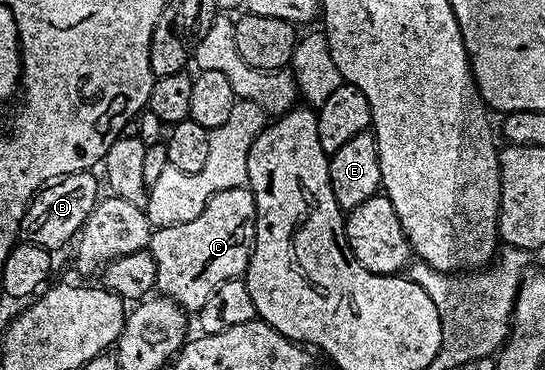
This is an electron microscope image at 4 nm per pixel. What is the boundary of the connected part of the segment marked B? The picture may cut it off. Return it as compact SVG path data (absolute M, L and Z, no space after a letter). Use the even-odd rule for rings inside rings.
M92 170L76 171L70 175L64 175L61 179L46 183L33 196L29 208L25 211L19 232L20 238L24 242L45 247L51 253L56 252L56 247L63 246L69 238L70 242L80 232L81 226L99 202L97 179L93 174Z

